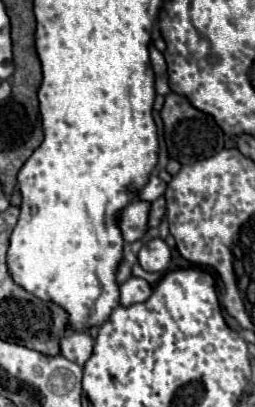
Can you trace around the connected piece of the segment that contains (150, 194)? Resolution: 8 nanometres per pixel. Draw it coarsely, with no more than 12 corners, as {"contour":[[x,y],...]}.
{"contour":[[156,174],[136,192],[136,200],[154,202],[166,190]]}

